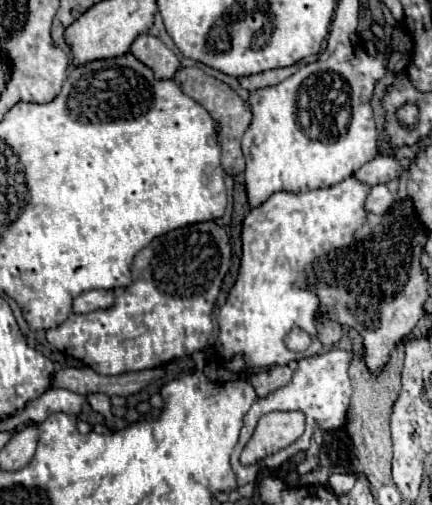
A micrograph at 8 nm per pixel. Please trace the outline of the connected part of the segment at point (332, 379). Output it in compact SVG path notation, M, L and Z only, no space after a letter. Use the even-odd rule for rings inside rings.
M331 349L327 353L321 353L321 355L315 355L315 357L307 357L307 359L301 359L299 361L299 369L293 373L293 379L289 385L281 387L279 391L271 393L269 397L265 399L257 399L257 403L249 409L247 417L245 417L245 427L241 429L241 437L239 437L239 443L231 455L231 467L237 475L237 481L239 485L247 485L247 483L255 483L259 477L263 477L265 473L273 473L277 471L291 455L295 455L297 451L305 451L309 449L309 443L311 443L311 437L315 433L315 427L319 427L321 431L331 431L331 429L337 429L345 423L345 415L347 415L347 407L349 407L349 399L351 399L351 381L349 381L349 375L347 375L347 367L353 359L353 353L351 351L343 351L343 349ZM271 411L303 411L307 415L307 425L305 425L305 433L295 441L291 443L289 447L261 459L259 463L251 465L251 467L243 467L239 463L239 455L243 451L243 447L247 445L247 441L251 439L253 431L255 431L255 425L257 421L261 419L261 415L265 413L271 413Z

